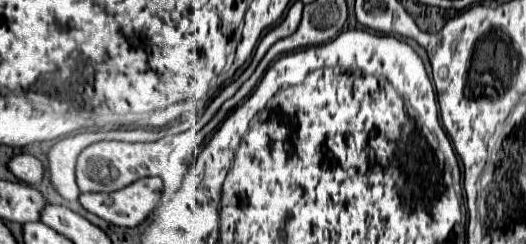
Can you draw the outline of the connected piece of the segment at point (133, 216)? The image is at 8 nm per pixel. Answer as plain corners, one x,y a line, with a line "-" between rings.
141,178
139,182
133,182
131,186
111,194
85,192
79,196
79,202
85,210
97,214
109,224
133,228
139,226
157,206
161,190
161,178

